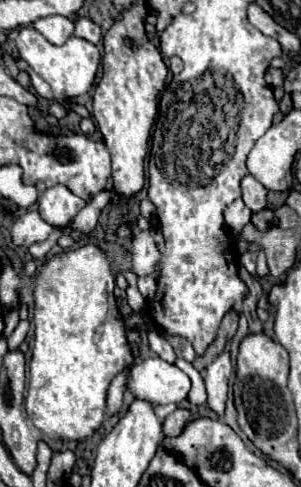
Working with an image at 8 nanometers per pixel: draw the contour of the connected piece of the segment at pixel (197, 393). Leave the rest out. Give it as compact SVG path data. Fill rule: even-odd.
M177 358L175 366L179 370L183 370L189 378L191 378L191 390L187 394L187 400L193 404L193 406L199 406L199 404L205 404L207 402L207 394L205 394L205 384L203 384L203 378L199 376L199 372L189 364L185 362L183 358Z

